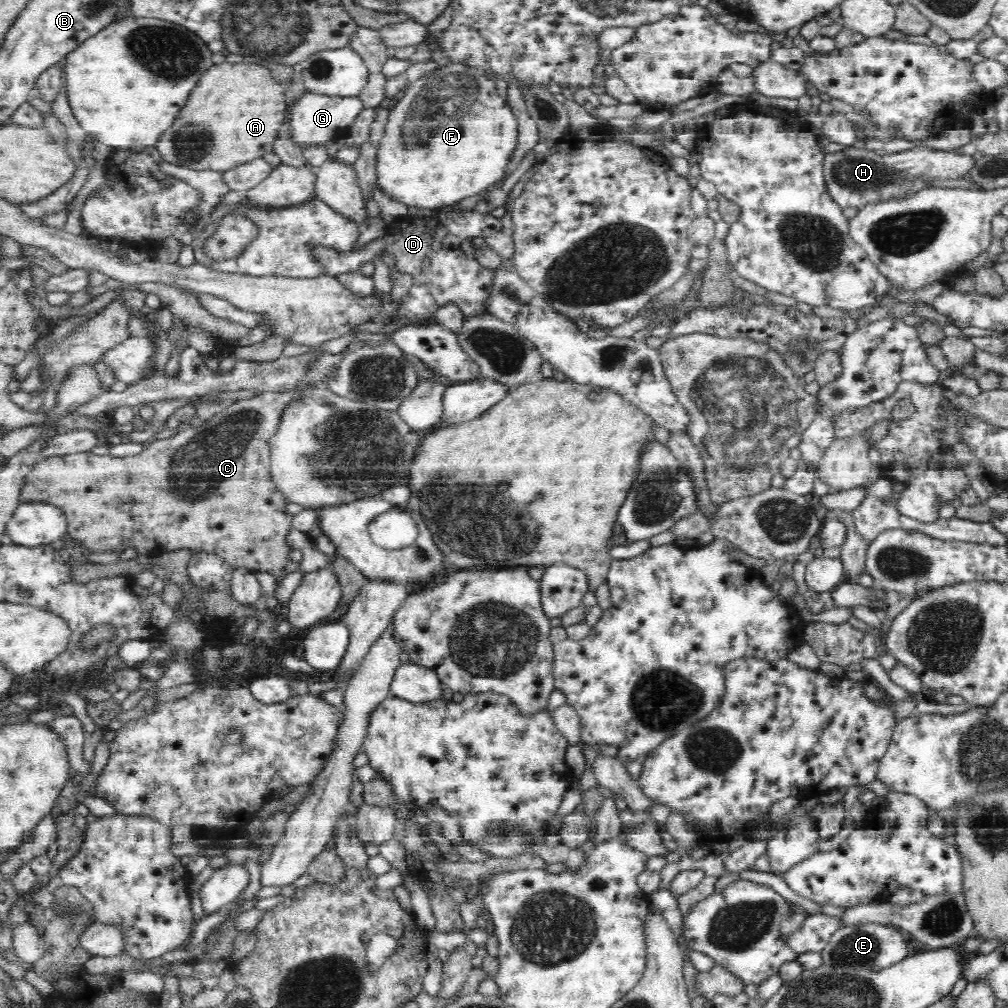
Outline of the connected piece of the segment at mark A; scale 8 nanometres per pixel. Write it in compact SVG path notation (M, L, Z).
M247 61L214 66L214 70L202 76L190 104L156 148L165 162L190 170L226 172L241 163L262 158L273 152L273 144L285 122L283 90L284 83L272 78L263 64Z

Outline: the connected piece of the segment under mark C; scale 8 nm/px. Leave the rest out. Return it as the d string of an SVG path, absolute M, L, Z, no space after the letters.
M336 363L323 377L317 381L304 385L301 389L294 387L290 390L283 391L264 391L258 392L256 396L250 399L242 399L230 405L222 412L208 418L203 424L198 426L188 425L178 430L177 434L166 439L152 439L144 444L144 448L140 454L134 456L126 456L125 458L113 458L110 455L96 455L91 451L84 451L80 453L70 453L65 455L54 455L50 458L45 458L39 461L26 478L25 486L21 493L21 502L24 505L32 505L33 503L46 503L62 510L63 515L68 519L67 538L73 540L81 540L85 546L90 550L96 552L120 552L128 548L133 548L137 554L153 553L156 547L162 547L165 551L180 551L188 549L190 551L204 550L205 552L216 553L226 562L232 566L242 566L252 568L255 572L264 572L270 574L274 580L274 590L280 590L284 580L288 578L288 574L293 571L295 563L292 563L292 548L287 544L288 534L292 530L292 517L287 514L285 506L287 505L286 499L282 494L278 493L275 483L271 480L269 470L269 457L271 450L269 448L270 438L280 430L282 424L282 414L294 405L294 402L301 401L302 398L312 392L314 389L327 390L327 385L334 380L336 372L338 372L340 365Z

